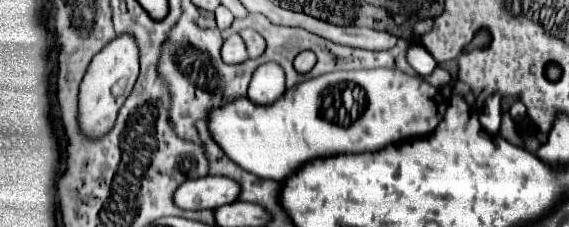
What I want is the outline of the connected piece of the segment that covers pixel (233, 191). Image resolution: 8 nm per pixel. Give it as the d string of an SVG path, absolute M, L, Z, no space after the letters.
M204 176L186 180L174 194L176 206L184 210L220 208L236 202L240 196L240 184L226 176Z

